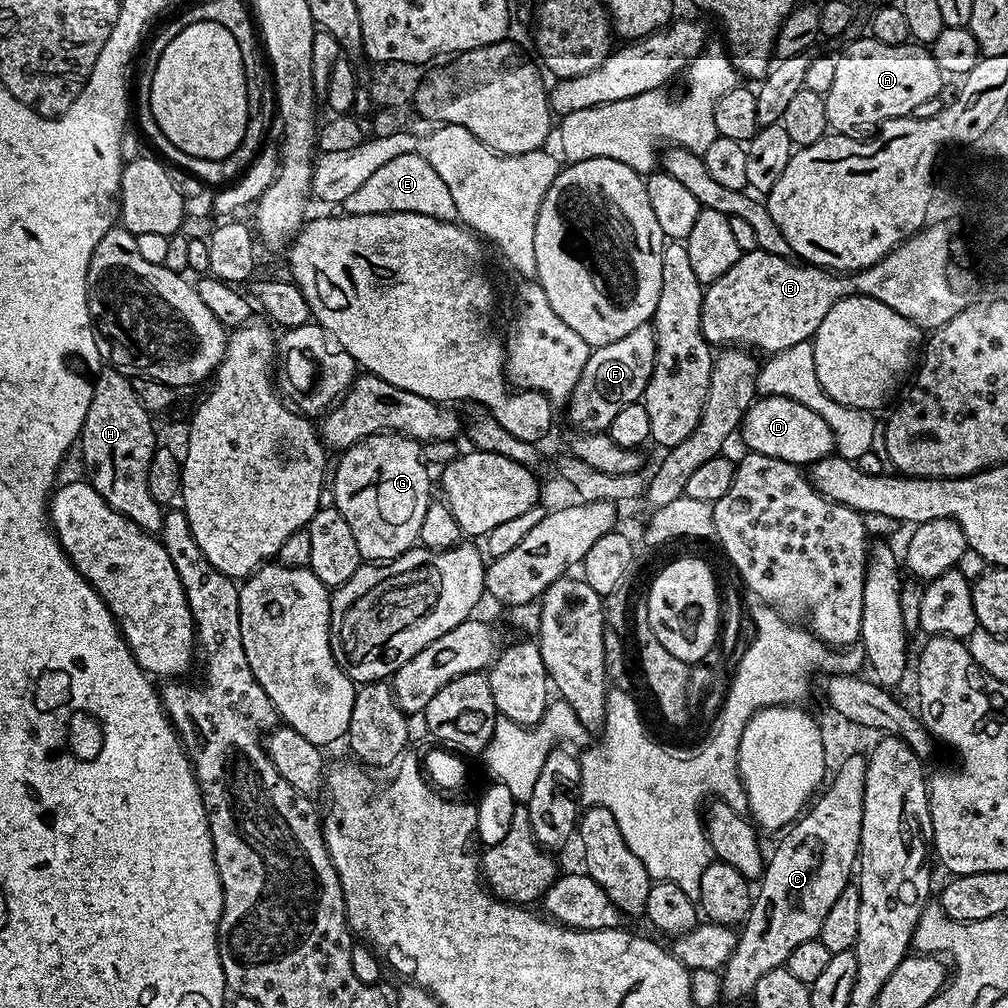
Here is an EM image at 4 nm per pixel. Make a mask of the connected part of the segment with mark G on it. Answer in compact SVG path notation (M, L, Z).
M375 432L372 436L365 437L364 440L359 440L352 447L343 449L340 460L340 465L336 468L336 477L331 477L330 480L330 496L334 499L334 507L340 511L342 518L346 518L346 522L350 522L350 531L354 533L354 542L358 542L358 554L361 561L364 562L387 562L398 558L406 550L410 550L420 539L420 531L422 530L422 518L426 518L426 510L430 503L428 491L431 490L432 484L428 481L428 468L424 465L424 460L420 457L421 445L413 440L410 436L405 436L403 432Z

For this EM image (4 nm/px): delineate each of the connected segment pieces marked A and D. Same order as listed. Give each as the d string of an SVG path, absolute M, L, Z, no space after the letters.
M871 38L856 40L845 46L844 53L836 56L834 82L824 96L829 129L836 134L852 134L860 130L856 128L864 128L867 124L879 126L893 116L911 116L922 102L941 95L943 79L938 62L927 47L915 42L890 46Z
M764 394L753 400L752 405L746 410L744 421L740 423L738 436L739 439L744 439L745 445L743 447L747 451L782 458L786 462L797 466L810 466L824 456L829 455L834 448L831 426L818 414L814 414L814 410L810 410L810 406L802 406L802 402L794 402L785 396Z

